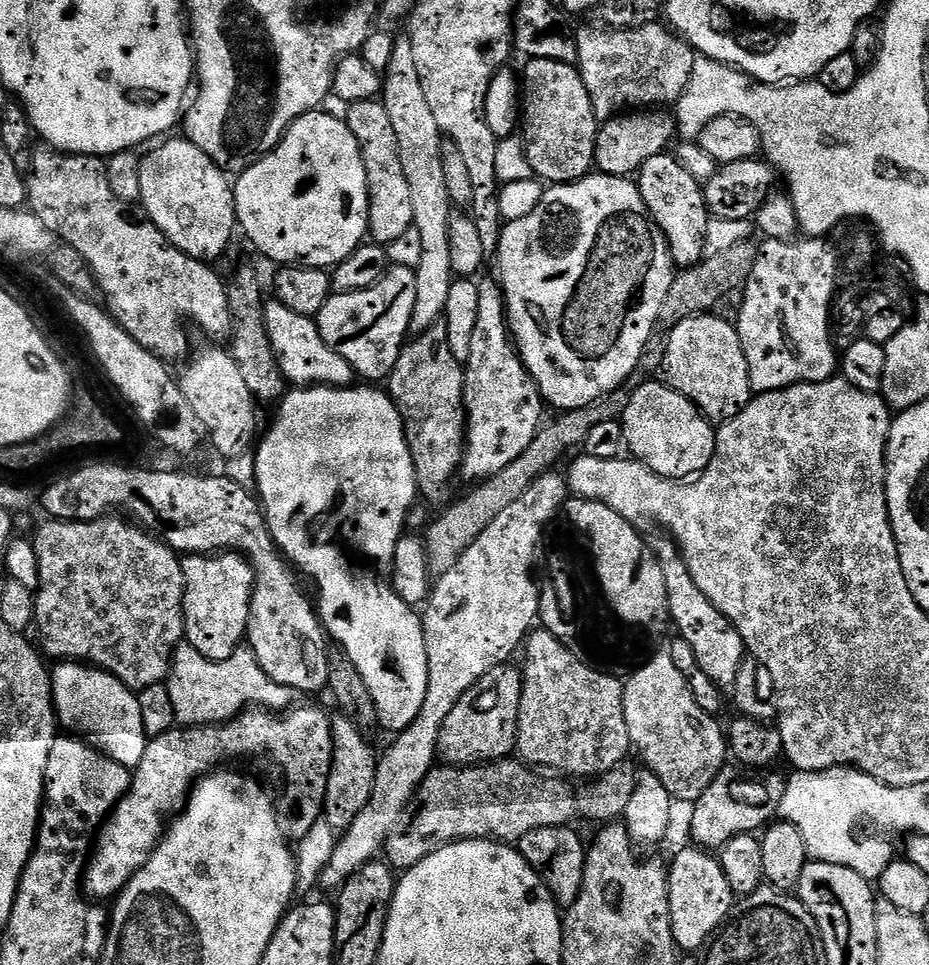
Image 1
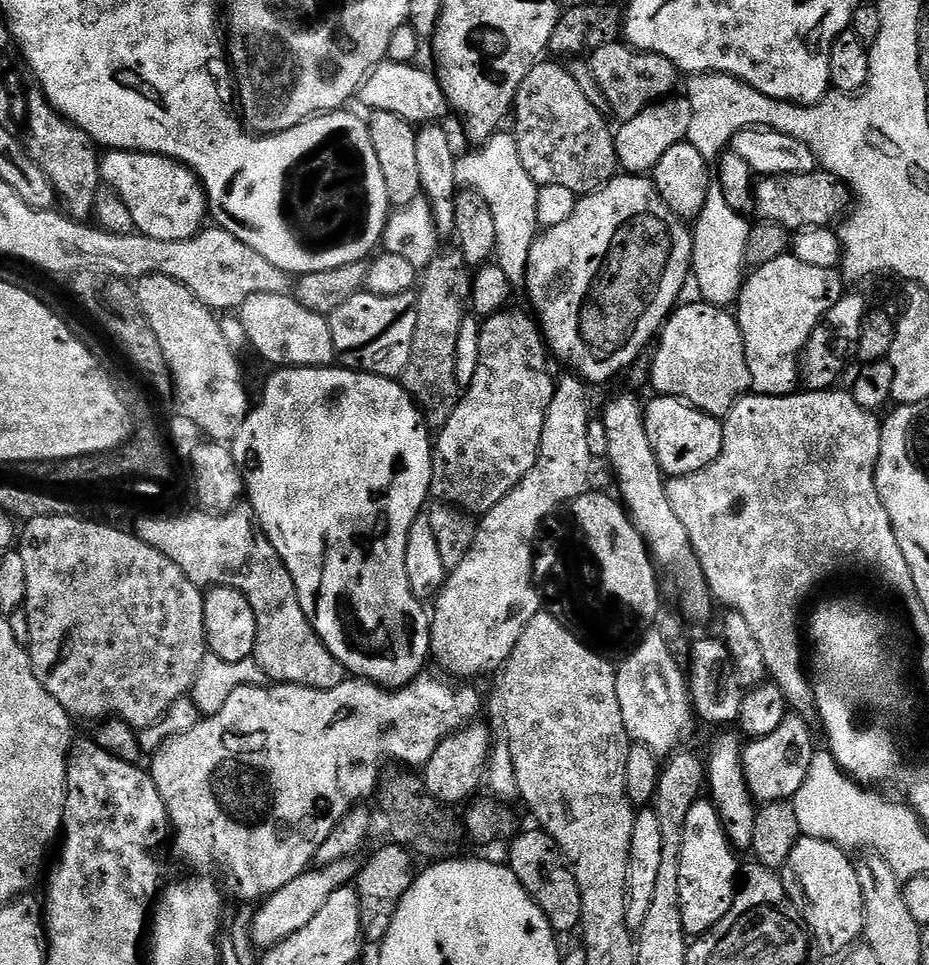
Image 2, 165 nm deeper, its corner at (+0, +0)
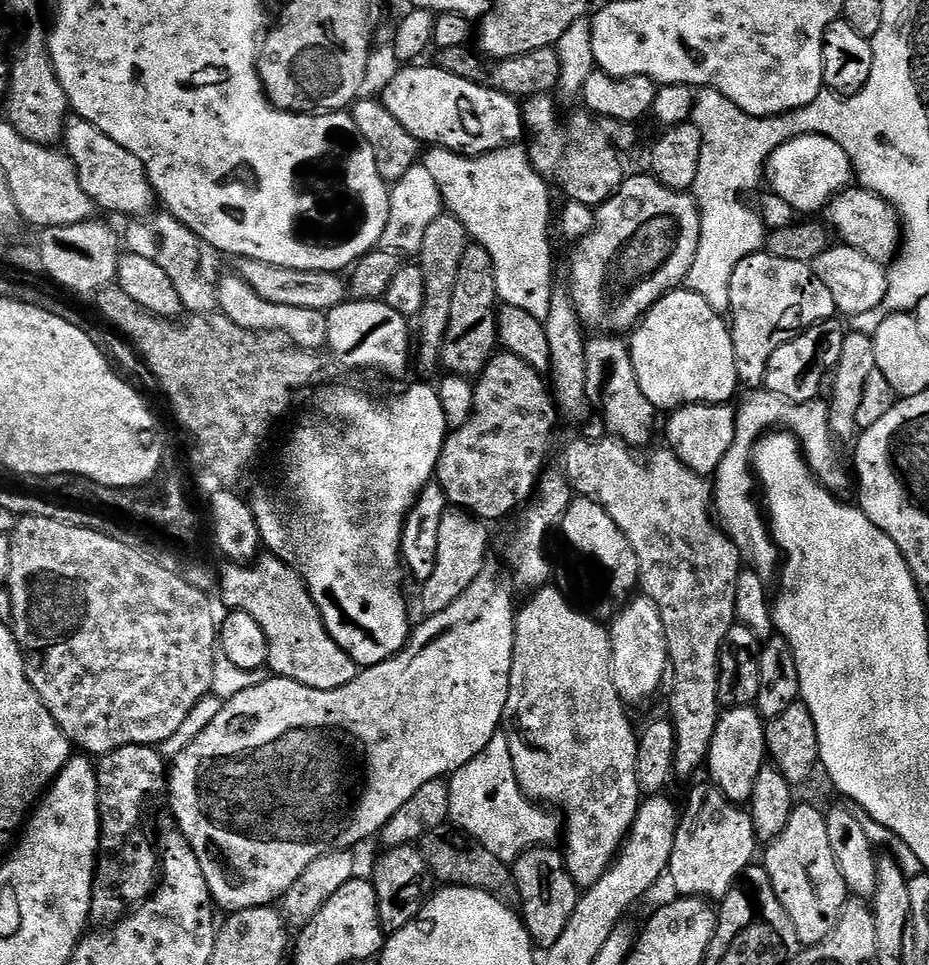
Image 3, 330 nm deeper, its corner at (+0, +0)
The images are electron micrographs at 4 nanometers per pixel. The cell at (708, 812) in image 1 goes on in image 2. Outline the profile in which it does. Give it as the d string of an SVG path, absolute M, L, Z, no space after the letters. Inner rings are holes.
M790 714L774 730L774 734L766 734L766 738L748 740L743 745L741 758L742 770L746 774L746 782L750 786L752 799L761 805L773 804L779 800L791 801L798 794L802 782L806 782L806 773L810 770L810 762L814 762L814 754L818 744L812 741L812 728L805 717Z

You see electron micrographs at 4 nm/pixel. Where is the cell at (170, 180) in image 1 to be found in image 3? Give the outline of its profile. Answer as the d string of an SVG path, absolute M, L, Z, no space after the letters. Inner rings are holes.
M74 120L65 129L64 146L74 162L79 164L83 182L94 198L95 205L110 212L128 214L130 218L144 216L154 202L156 190L142 162L133 153L94 129L90 122Z

